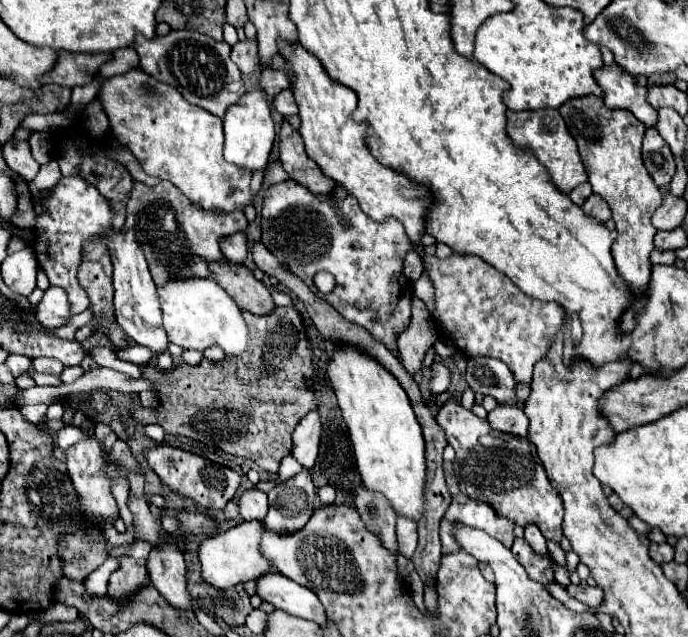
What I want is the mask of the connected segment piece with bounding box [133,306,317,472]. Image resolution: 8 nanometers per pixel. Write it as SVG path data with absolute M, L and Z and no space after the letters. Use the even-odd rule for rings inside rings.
M291 306L275 308L269 316L253 316L251 312L245 312L245 320L251 330L249 336L251 342L249 342L249 352L245 352L241 360L233 360L233 358L223 358L221 362L201 360L201 364L197 366L181 364L167 374L161 374L155 366L145 364L143 378L157 382L157 396L161 404L157 410L137 406L133 410L133 418L143 424L161 424L167 434L179 434L217 446L223 452L253 460L261 470L277 472L281 458L287 456L293 448L293 440L291 440L293 428L307 412L317 408L315 392L309 386L309 382L315 380L313 348L301 312L297 312Z

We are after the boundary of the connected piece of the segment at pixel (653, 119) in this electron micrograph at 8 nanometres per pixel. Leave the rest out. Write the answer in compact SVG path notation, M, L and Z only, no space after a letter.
M603 66L593 72L597 84L605 92L607 108L631 110L637 120L641 120L647 128L657 124L657 110L653 110L647 102L647 88L637 86L635 78L629 76L621 66Z

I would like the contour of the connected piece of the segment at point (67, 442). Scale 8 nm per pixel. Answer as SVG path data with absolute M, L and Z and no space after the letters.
M65 425L57 433L57 445L66 451L73 444L85 437L85 435L86 434L80 430L80 428L71 425Z

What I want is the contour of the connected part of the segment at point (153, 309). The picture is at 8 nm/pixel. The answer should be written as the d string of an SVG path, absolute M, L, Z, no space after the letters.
M109 232L109 236L105 236L103 240L109 246L111 252L111 260L115 266L115 274L113 274L113 286L115 286L115 320L117 324L123 328L123 332L133 338L137 344L147 346L155 356L163 354L169 346L169 338L167 332L163 328L163 316L161 316L161 302L159 302L159 294L157 294L157 286L151 278L147 260L133 236L133 232L127 234L117 234L117 232Z

